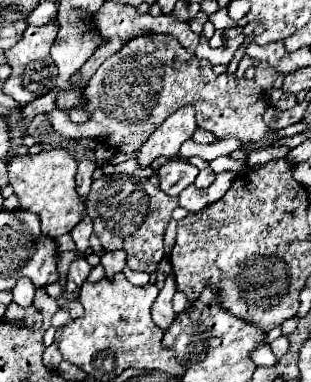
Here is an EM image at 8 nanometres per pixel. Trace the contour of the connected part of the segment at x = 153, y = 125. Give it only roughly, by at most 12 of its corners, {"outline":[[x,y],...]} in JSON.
{"outline":[[134,37],[88,81],[70,139],[136,153],[184,105],[218,139],[260,141],[254,79],[214,75],[176,37]]}

